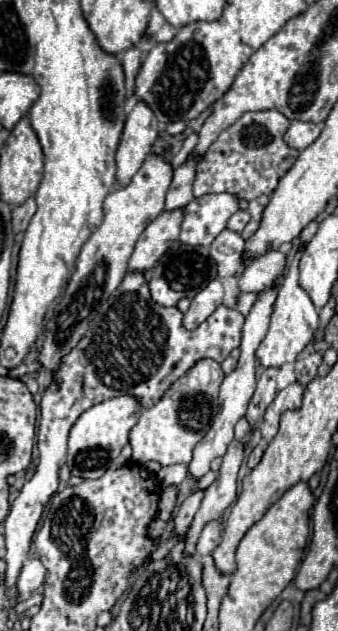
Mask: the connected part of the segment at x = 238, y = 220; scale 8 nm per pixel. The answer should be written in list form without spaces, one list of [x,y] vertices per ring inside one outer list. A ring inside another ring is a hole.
[[[238,209],[232,217],[230,217],[230,221],[228,221],[228,229],[230,231],[236,231],[236,233],[242,233],[242,229],[244,229],[244,225],[250,221],[250,213],[246,211],[246,209]]]

